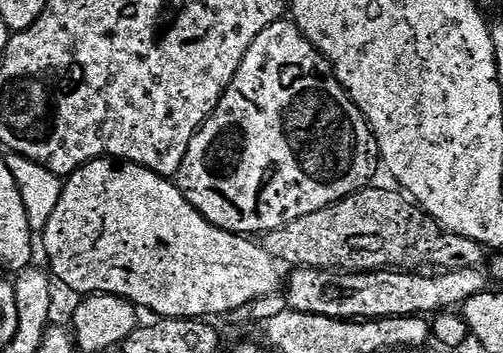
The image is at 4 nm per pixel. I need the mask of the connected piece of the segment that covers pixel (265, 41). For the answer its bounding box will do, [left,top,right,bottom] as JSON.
[176,20,380,236]

